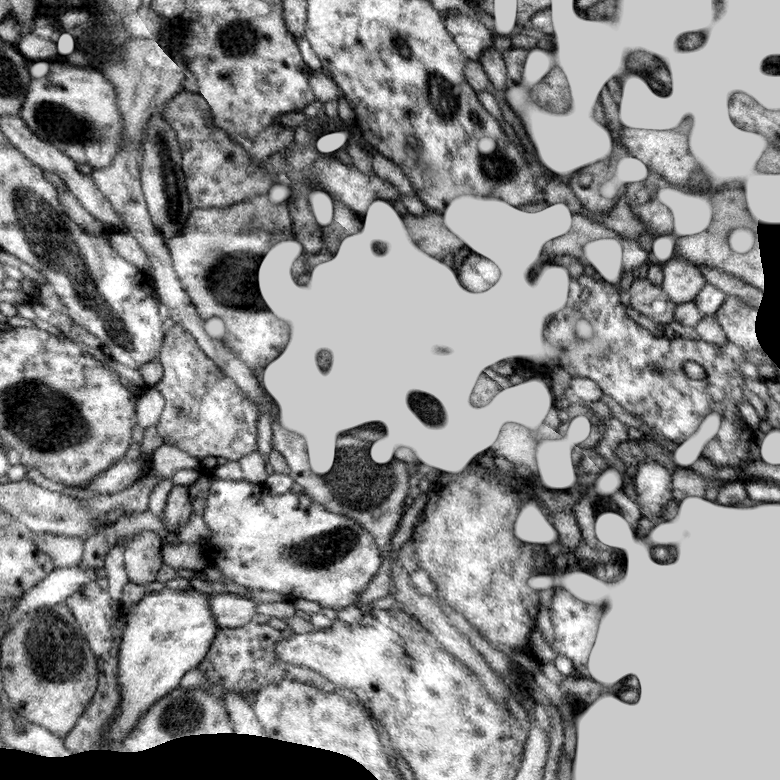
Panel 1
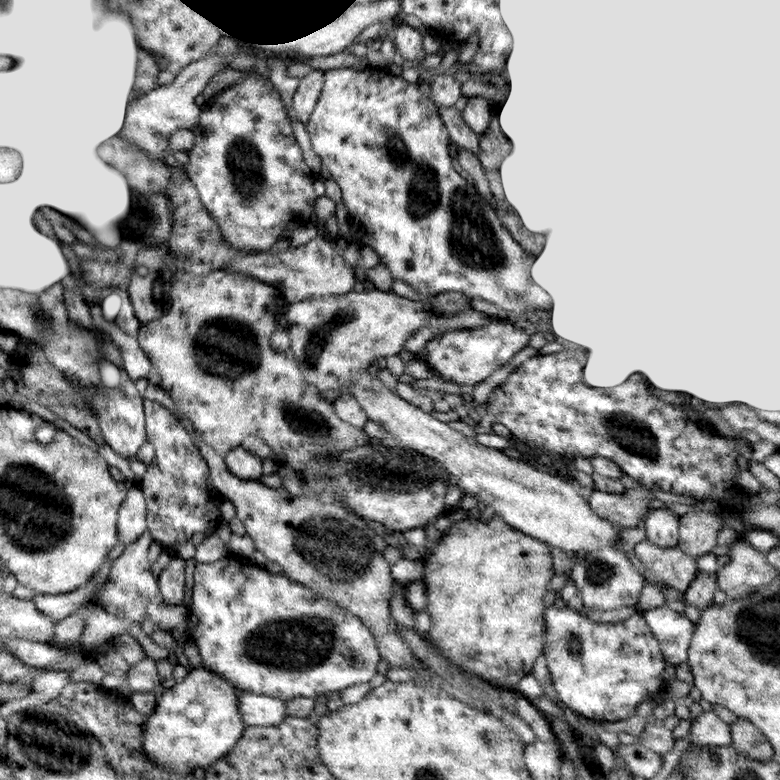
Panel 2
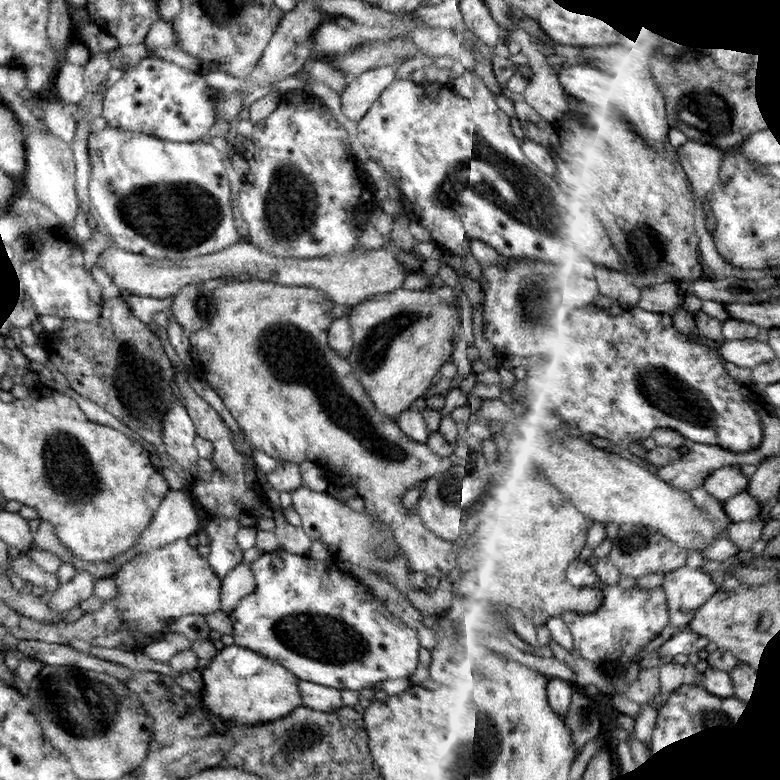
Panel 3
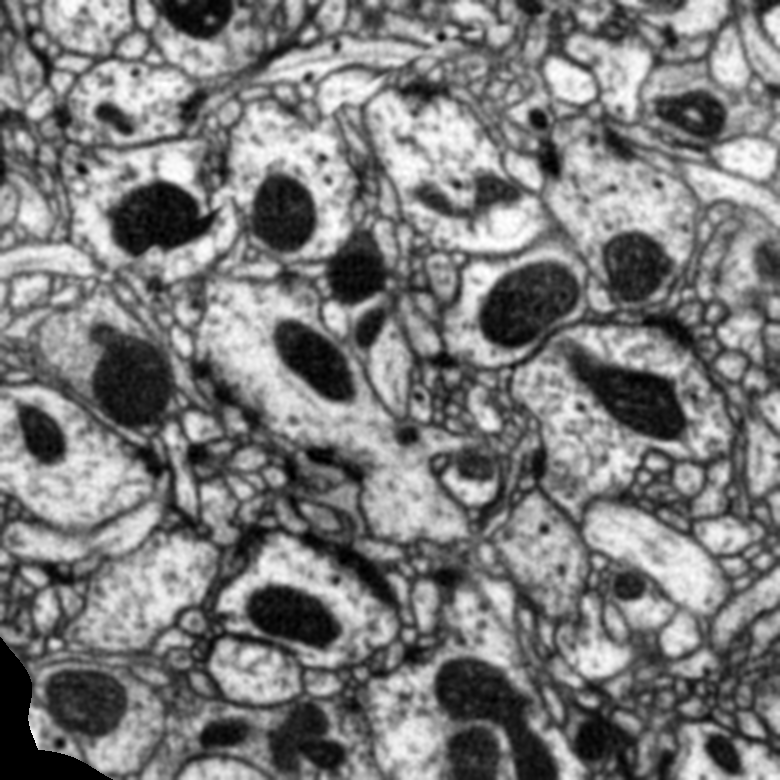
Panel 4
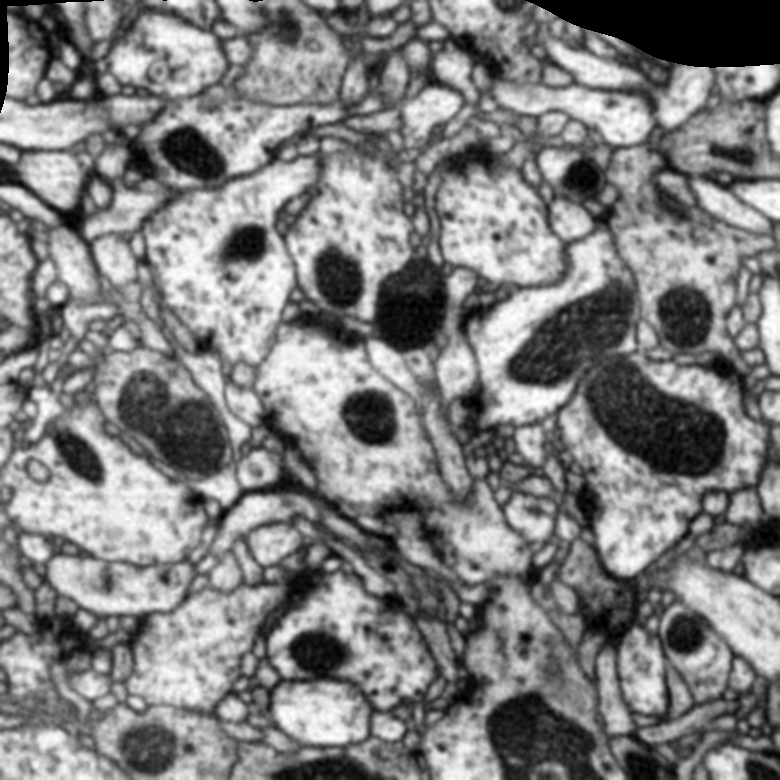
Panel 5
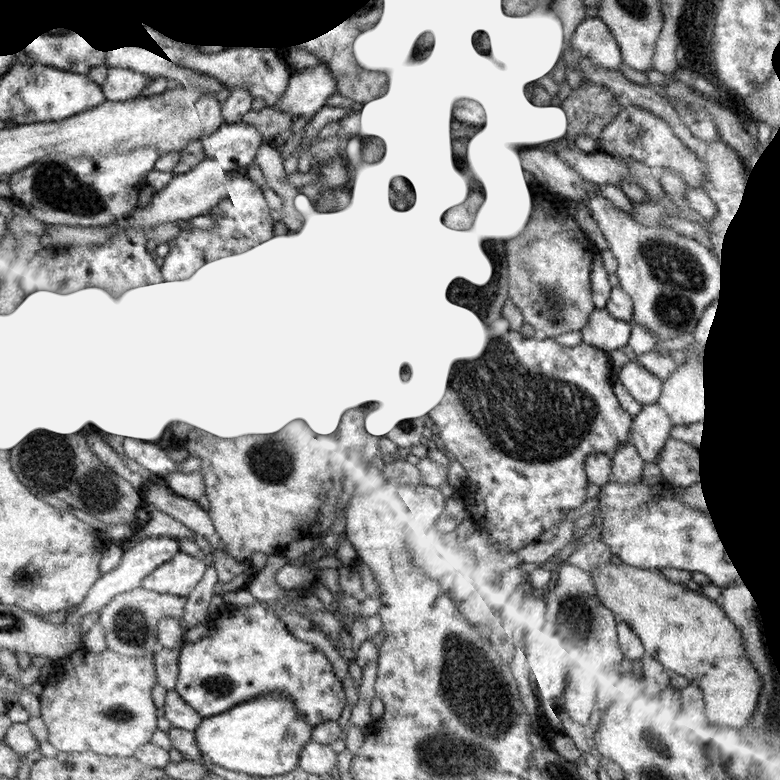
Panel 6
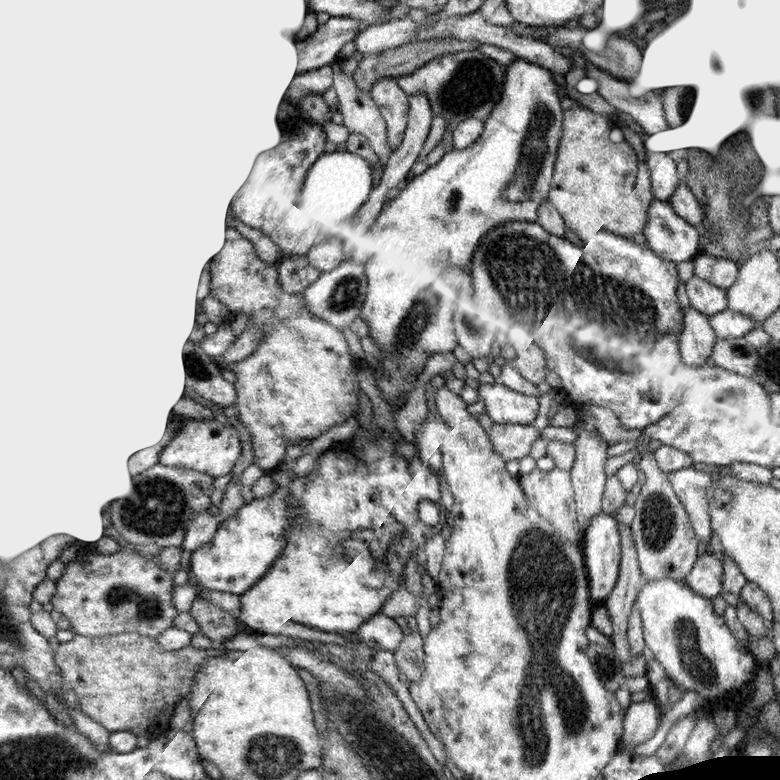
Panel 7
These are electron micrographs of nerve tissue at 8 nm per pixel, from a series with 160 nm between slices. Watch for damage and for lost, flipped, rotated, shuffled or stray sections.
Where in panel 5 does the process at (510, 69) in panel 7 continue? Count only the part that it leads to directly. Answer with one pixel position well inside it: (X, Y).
(531, 351)

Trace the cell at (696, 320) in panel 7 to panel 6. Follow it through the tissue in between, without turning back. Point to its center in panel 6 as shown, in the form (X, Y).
(627, 466)

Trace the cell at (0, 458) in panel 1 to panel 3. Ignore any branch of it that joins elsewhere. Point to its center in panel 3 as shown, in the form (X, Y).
(12, 527)

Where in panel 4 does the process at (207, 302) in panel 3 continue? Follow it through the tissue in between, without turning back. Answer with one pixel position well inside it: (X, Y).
(189, 308)

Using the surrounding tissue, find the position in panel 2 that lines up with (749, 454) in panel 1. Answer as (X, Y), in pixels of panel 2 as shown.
(755, 516)

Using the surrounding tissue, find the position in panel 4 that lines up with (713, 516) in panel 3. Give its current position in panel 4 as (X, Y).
(697, 553)

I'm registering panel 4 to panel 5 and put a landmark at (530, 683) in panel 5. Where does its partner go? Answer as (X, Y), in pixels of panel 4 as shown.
(474, 638)

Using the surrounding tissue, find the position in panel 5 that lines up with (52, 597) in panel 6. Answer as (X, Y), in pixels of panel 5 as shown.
(143, 551)

